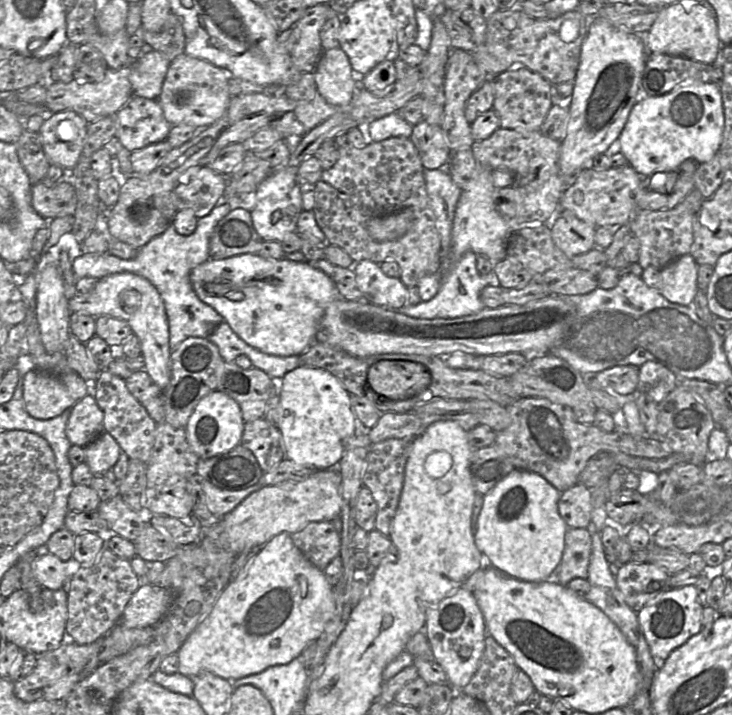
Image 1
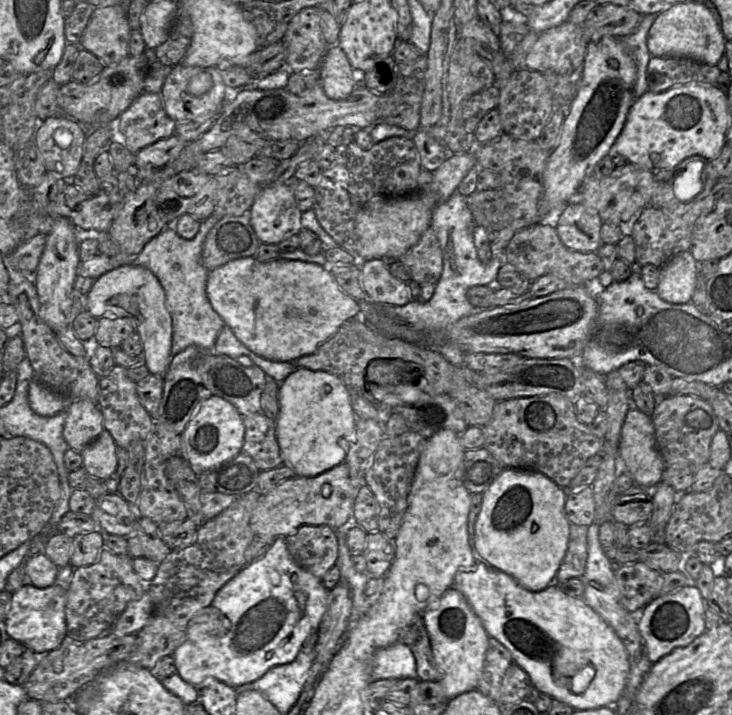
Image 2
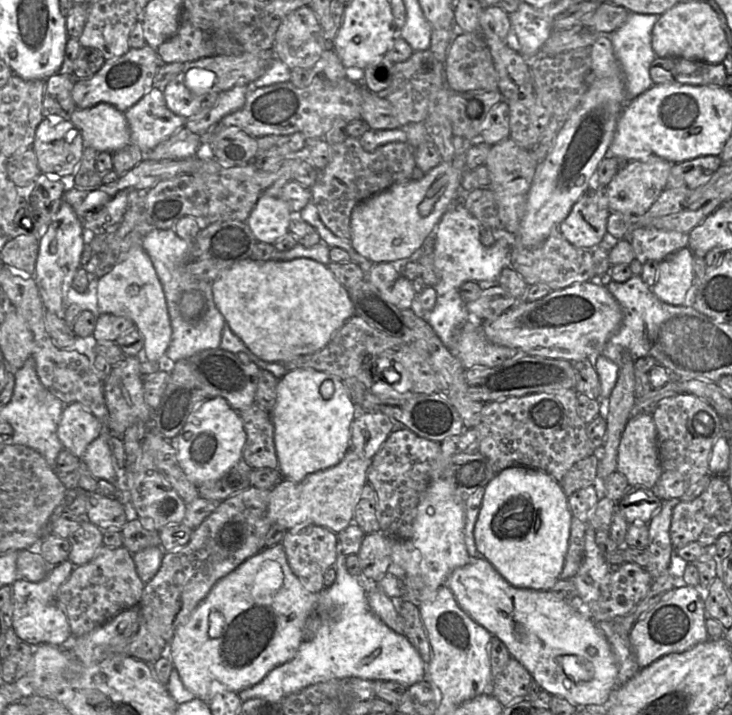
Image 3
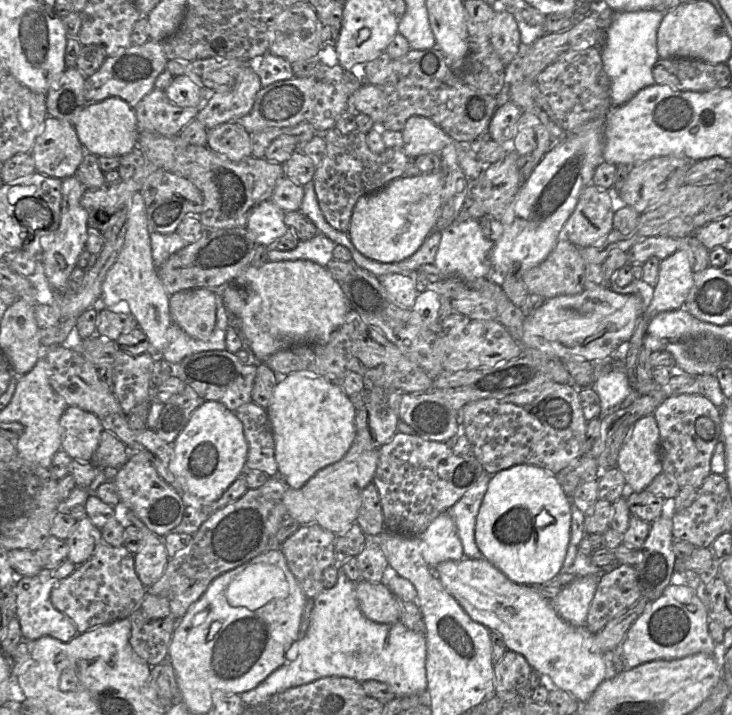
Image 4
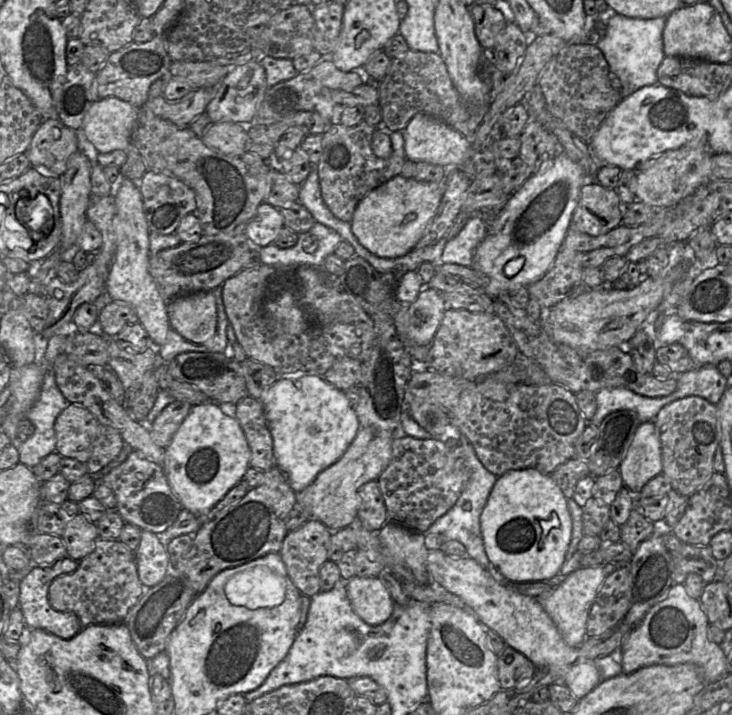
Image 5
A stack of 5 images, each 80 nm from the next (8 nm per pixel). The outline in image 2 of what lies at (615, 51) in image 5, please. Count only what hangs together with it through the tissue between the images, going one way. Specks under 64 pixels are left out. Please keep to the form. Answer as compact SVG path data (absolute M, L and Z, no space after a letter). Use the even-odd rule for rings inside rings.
M647 14L642 16L637 30L624 38L621 38L624 47L631 55L637 66L637 79L634 88L635 99L641 97L648 91L646 73L651 54L647 46L648 32L658 14Z

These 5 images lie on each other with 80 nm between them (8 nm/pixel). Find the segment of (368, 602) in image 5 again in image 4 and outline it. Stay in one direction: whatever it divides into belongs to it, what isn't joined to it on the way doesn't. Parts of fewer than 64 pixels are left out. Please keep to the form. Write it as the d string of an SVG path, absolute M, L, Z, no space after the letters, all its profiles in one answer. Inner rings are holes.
M361 579L355 585L356 597L363 615L376 623L400 621L396 597L385 582L372 583Z

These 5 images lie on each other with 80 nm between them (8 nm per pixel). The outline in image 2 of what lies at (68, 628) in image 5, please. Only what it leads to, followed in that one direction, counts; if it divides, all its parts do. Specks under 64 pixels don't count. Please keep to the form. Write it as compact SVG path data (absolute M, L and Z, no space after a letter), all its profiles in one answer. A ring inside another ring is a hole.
M71 564L60 567L53 585L37 588L31 583L26 583L12 594L4 620L9 638L20 642L38 656L61 645L67 635L66 596L73 571L74 567Z

